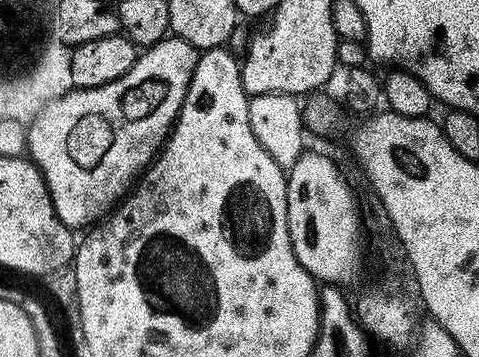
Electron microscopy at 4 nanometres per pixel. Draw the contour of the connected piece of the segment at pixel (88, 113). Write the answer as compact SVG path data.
M169 36L147 47L126 76L98 88L73 88L42 105L27 125L26 150L48 185L62 224L91 227L131 191L172 133L197 57L186 40Z

